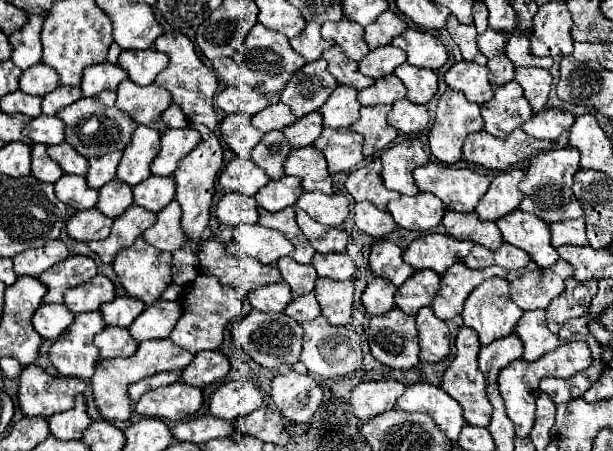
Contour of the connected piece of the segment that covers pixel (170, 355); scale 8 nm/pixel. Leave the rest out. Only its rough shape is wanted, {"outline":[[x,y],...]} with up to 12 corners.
{"outline":[[171,339],[143,341],[131,357],[99,361],[99,413],[129,419],[131,381],[185,369],[193,355]]}

